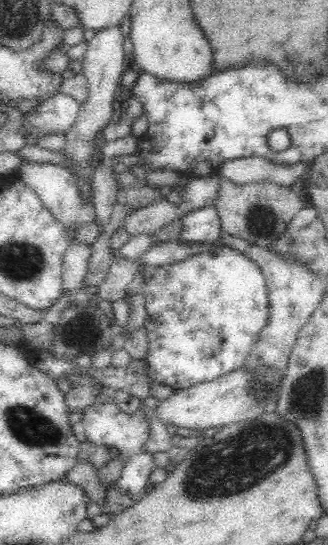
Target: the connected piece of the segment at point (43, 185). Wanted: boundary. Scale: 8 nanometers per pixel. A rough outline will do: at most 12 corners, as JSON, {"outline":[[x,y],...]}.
{"outline":[[23,163],[20,178],[70,230],[95,221],[75,175]]}

